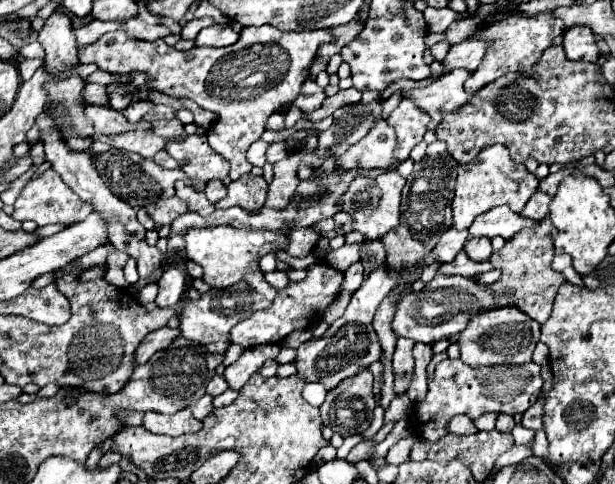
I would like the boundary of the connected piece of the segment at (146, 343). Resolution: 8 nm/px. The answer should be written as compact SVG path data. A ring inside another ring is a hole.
M163 326L163 328L157 328L157 330L149 332L147 338L139 344L139 348L135 352L137 366L145 364L157 350L165 350L179 334L181 334L179 328L169 328L169 326Z

